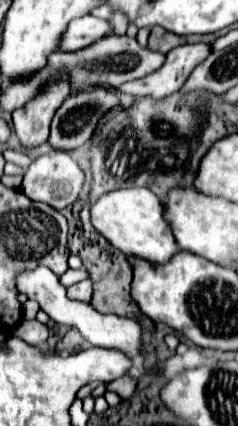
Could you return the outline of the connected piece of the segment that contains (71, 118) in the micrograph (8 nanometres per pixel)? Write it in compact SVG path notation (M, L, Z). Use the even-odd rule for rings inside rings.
M97 89L87 95L69 97L55 113L49 143L55 149L71 151L91 139L99 117L117 105L117 97Z

